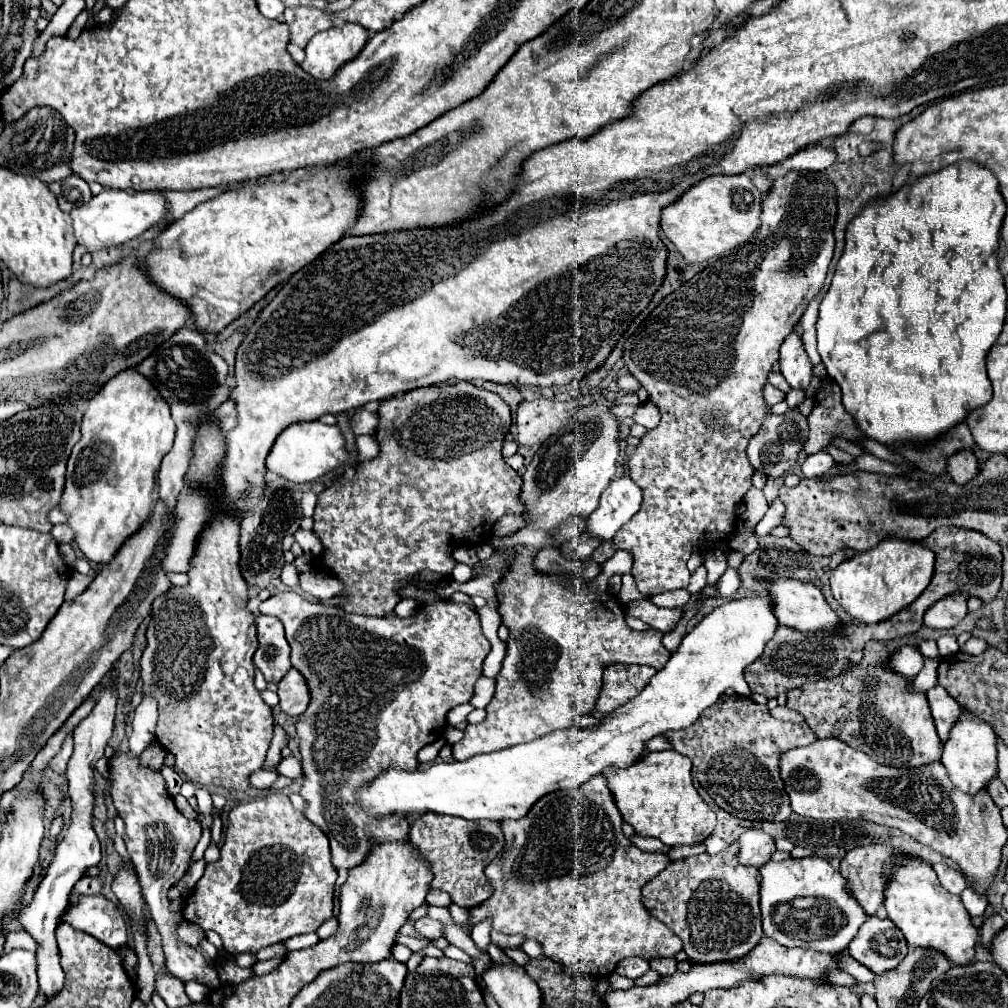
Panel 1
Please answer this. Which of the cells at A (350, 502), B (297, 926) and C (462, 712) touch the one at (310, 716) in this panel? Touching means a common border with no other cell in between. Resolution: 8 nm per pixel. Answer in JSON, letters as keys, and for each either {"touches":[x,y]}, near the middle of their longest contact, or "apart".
{"A":{"touches":[364,614]},"B":{"touches":[325,836]},"C":{"touches":[453,707]}}

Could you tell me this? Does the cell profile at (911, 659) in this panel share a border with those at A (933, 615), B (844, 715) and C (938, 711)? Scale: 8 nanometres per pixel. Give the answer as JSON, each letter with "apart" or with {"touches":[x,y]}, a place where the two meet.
{"A":"apart","B":{"touches":[892,668]},"C":"apart"}

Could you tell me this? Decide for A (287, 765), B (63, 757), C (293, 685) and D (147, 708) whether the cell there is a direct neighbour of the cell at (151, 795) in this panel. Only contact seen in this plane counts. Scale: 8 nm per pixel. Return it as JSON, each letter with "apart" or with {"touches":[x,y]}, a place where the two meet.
{"A":"apart","B":"apart","C":"apart","D":{"touches":[132,752]}}

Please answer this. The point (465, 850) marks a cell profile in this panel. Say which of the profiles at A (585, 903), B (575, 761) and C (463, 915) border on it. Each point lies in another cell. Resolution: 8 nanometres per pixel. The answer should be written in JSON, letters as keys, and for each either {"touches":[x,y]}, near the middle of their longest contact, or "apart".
{"A":{"touches":[487,865]},"B":{"touches":[460,816]},"C":{"touches":[461,906]}}

